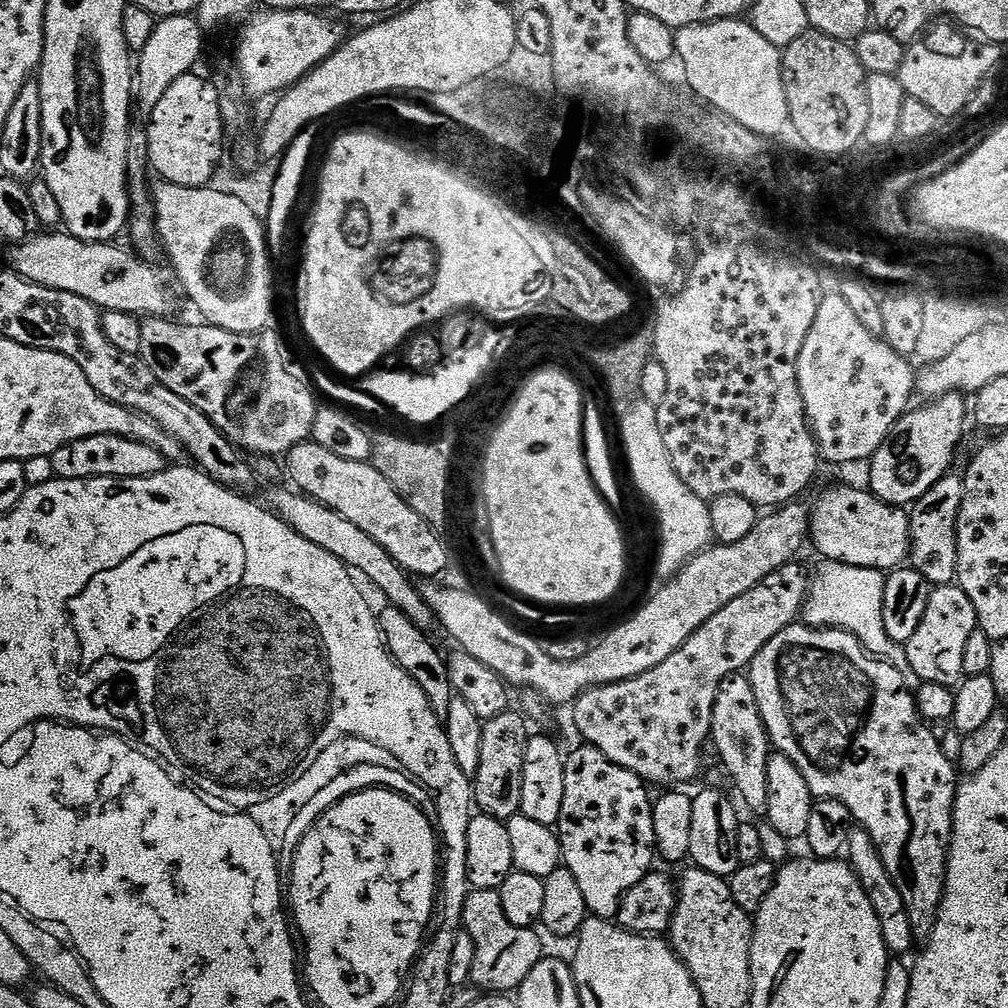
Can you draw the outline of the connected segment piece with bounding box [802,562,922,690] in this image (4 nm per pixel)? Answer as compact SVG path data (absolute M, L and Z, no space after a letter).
M824 562L821 565L808 585L808 597L802 609L803 623L810 628L841 628L843 632L854 634L854 638L862 642L871 656L877 656L879 660L885 660L903 672L904 684L908 689L919 688L922 681L918 674L914 674L907 651L889 638L886 625L882 622L882 598L886 594L885 573L849 564Z

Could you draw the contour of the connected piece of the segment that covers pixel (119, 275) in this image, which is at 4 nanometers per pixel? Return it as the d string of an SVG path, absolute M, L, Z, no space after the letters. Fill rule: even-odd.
M60 232L53 236L36 234L13 247L16 249L12 252L11 267L16 275L24 277L29 284L78 294L78 298L86 298L86 302L104 312L125 312L137 318L169 315L172 300L168 297L168 288L150 265L142 264L124 248L115 248L115 243L90 244Z

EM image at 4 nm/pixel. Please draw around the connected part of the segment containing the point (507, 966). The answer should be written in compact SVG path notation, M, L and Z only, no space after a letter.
M490 888L469 891L464 900L462 928L468 931L476 947L476 957L470 960L471 983L484 988L480 990L488 994L515 993L526 974L530 974L530 970L534 970L534 966L538 966L538 962L546 955L544 944L540 941L541 933L536 928L514 926L502 910L499 891Z

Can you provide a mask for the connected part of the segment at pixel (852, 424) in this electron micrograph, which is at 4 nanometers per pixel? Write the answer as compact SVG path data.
M835 294L825 295L818 306L814 326L802 342L802 354L798 354L798 386L804 403L804 415L816 437L817 449L825 461L832 464L856 464L859 460L871 461L873 454L886 442L890 430L901 416L909 411L916 392L917 373L912 372L909 357L899 356L877 333L866 330L846 306L846 298Z

